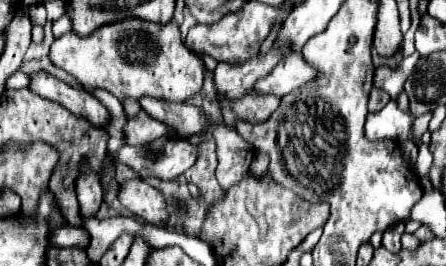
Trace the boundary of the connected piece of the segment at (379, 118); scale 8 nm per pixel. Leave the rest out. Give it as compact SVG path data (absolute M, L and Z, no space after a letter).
M390 100L380 112L368 114L366 136L370 140L392 138L394 142L406 142L406 140L414 142L412 122L414 122L414 118L408 116L406 112L398 110L396 100Z

